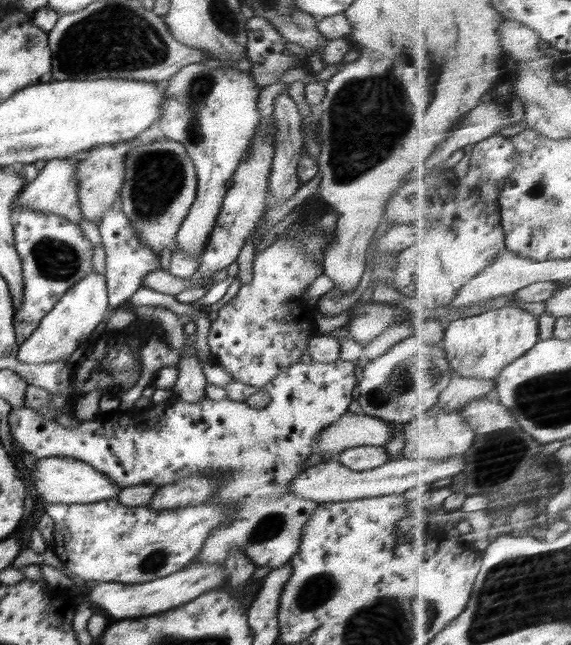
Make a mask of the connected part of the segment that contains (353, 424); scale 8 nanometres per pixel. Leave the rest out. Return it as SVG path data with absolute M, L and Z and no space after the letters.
M344 412L336 422L324 427L312 445L314 454L334 456L356 446L388 444L400 431L399 426L364 413Z

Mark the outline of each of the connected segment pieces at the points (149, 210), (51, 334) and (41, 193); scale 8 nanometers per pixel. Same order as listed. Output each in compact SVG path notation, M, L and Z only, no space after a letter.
M159 139L152 143L138 145L124 156L124 181L120 189L120 207L126 217L132 221L132 227L136 229L136 235L145 244L157 253L160 259L162 249L172 249L176 246L176 232L184 217L188 215L190 205L194 203L198 190L195 166L188 156L187 150L179 143L170 139Z
M92 270L68 288L50 313L42 318L38 328L19 345L16 360L32 364L68 360L82 342L89 343L90 334L109 310L106 276Z
M78 157L47 160L44 167L39 170L37 177L29 183L26 182L24 190L17 196L18 203L32 211L60 215L77 225L80 224L83 216L78 200L76 170L78 170Z

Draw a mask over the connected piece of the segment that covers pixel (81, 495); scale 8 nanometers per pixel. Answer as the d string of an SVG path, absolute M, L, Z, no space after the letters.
M51 456L37 459L31 472L37 498L46 503L90 504L108 498L116 498L120 487L92 465L72 457Z

